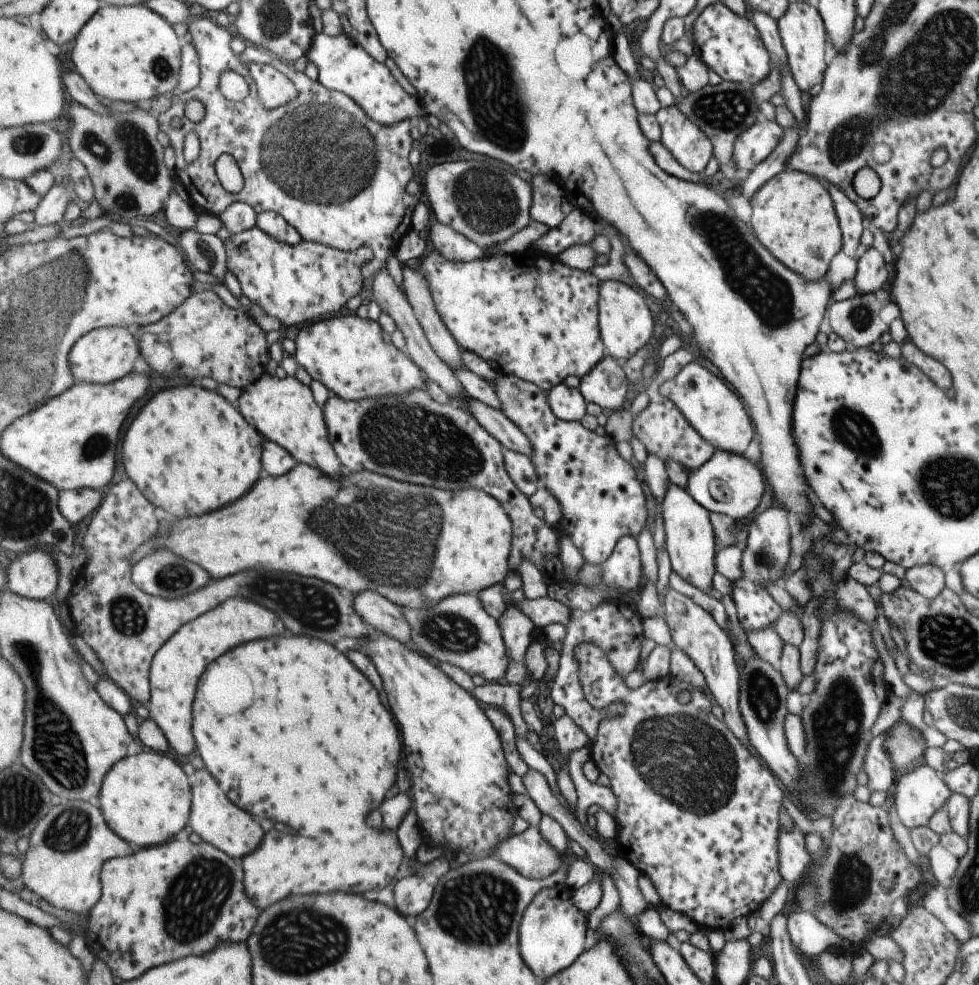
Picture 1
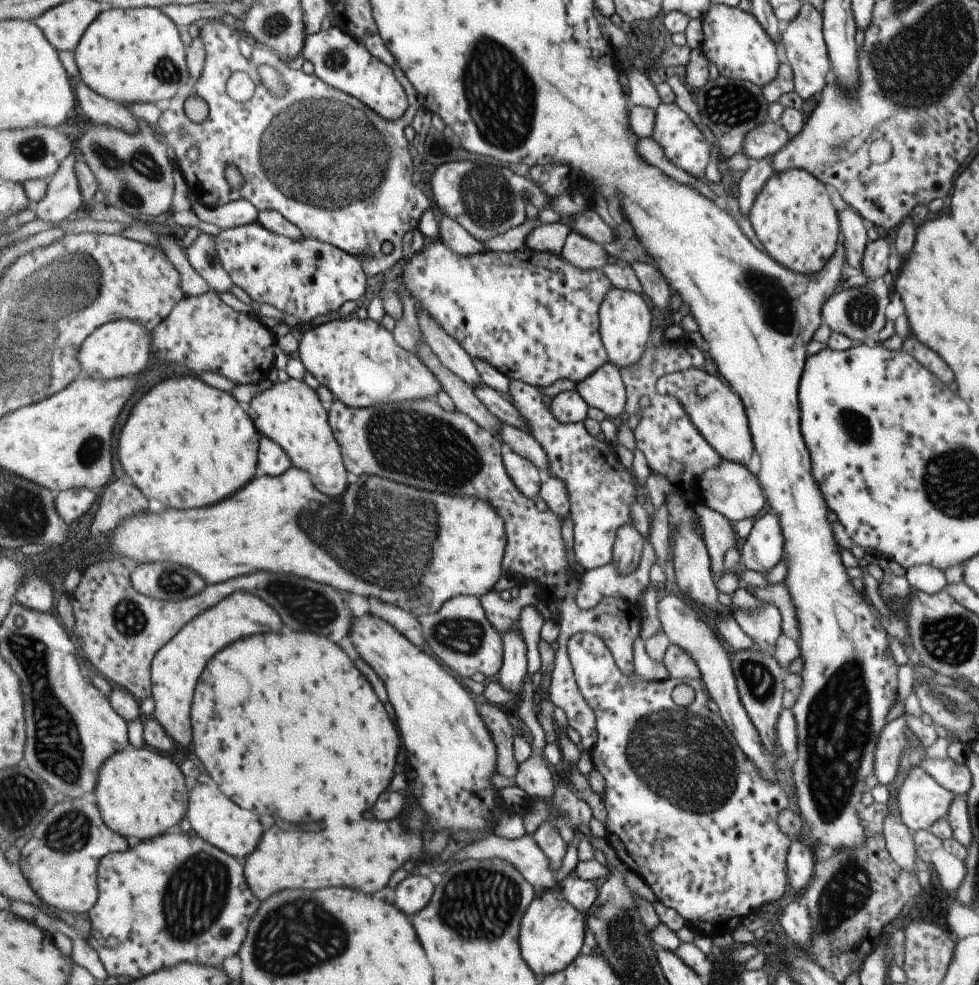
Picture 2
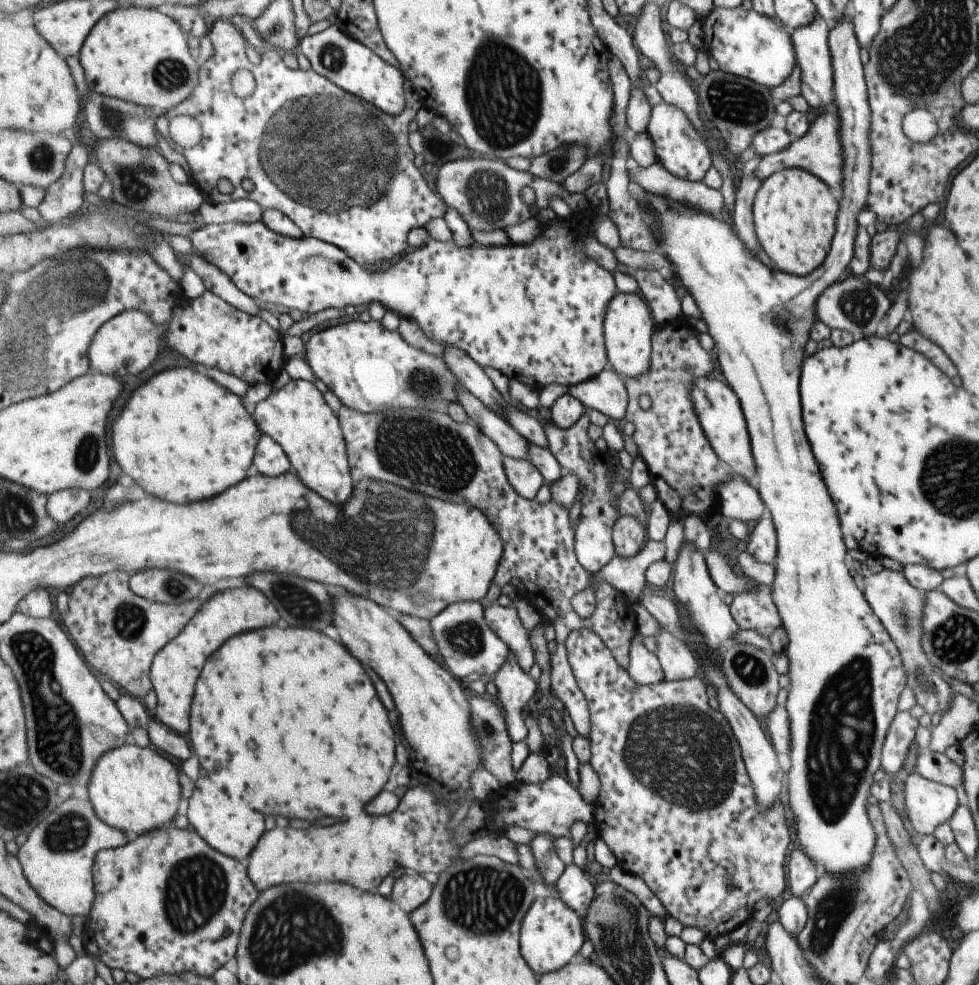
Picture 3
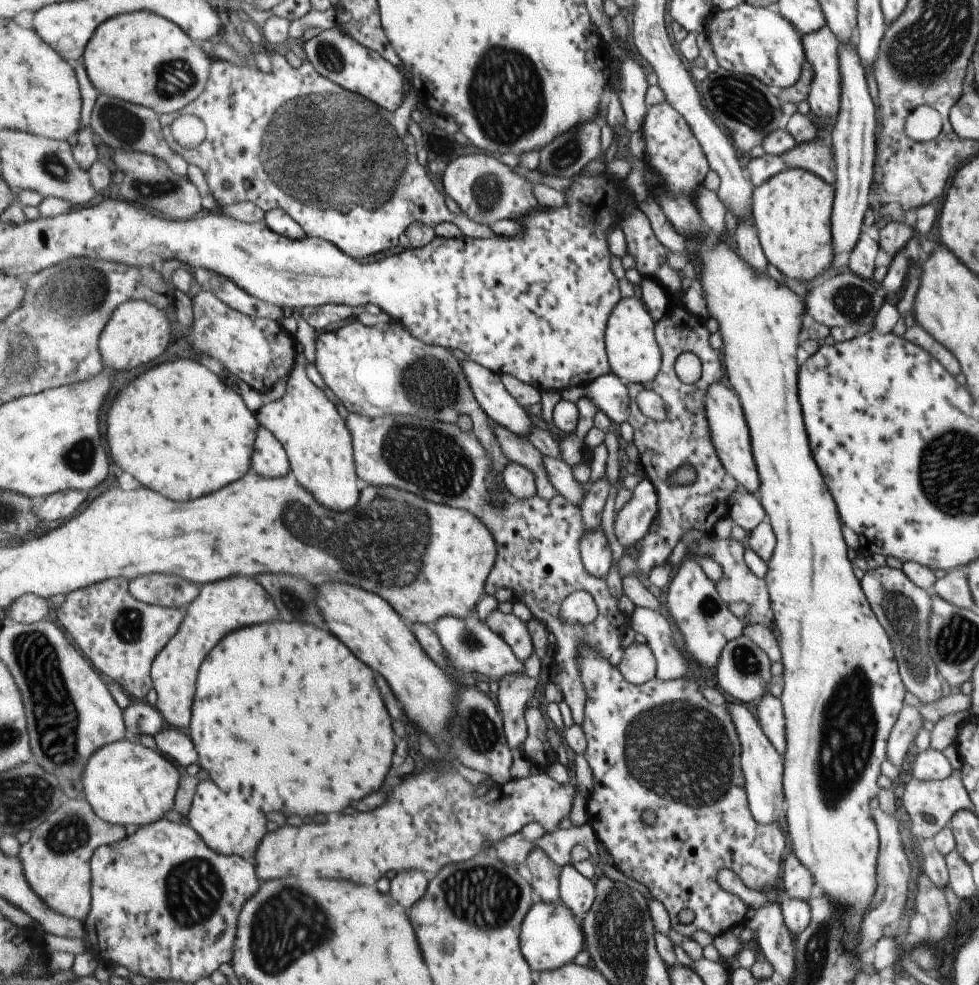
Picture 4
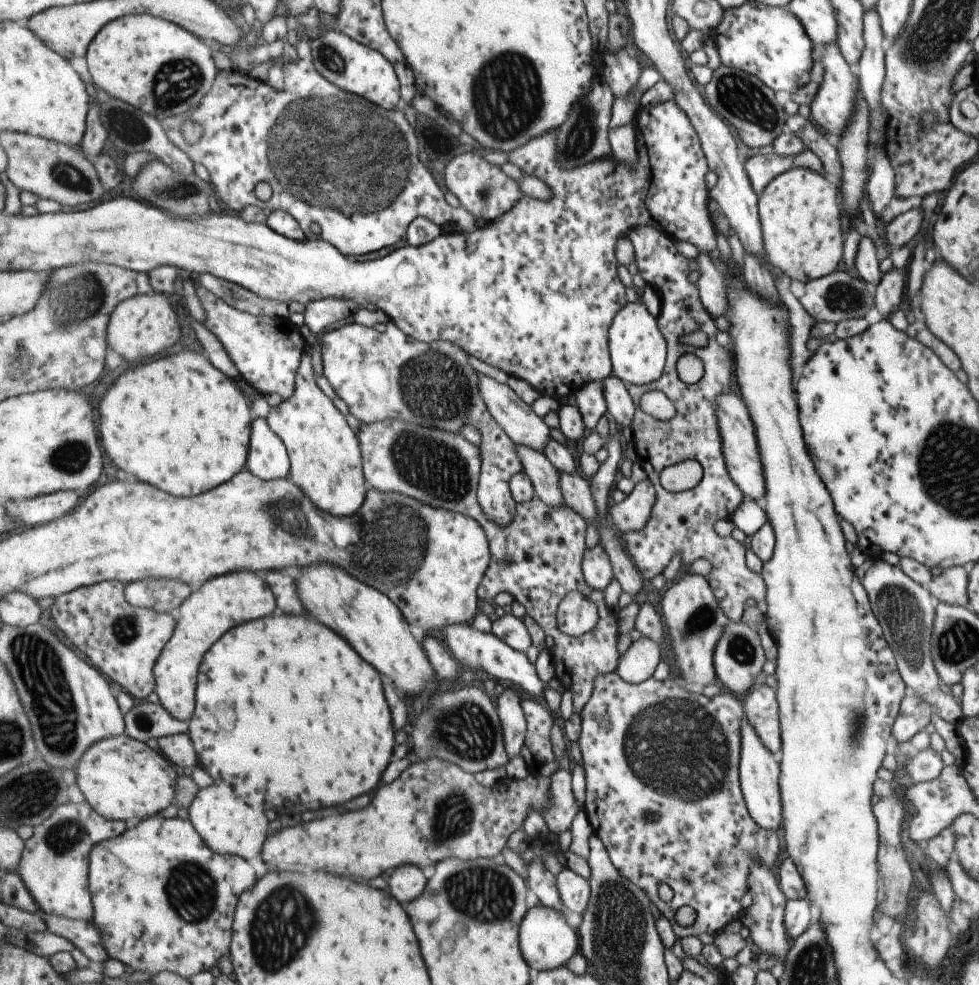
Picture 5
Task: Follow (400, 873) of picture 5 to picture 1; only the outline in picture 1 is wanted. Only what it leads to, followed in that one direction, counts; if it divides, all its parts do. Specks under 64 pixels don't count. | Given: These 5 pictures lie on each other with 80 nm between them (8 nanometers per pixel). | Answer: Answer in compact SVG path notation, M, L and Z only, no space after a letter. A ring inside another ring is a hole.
M412 874L395 882L395 900L397 908L405 912L405 916L419 916L430 907L435 896L436 887L427 880Z

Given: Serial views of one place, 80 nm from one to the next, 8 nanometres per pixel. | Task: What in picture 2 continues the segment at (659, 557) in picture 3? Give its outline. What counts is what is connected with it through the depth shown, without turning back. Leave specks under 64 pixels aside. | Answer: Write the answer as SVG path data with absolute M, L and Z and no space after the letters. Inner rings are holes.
M647 542L640 567L635 572L619 574L612 564L591 568L581 576L574 599L585 610L595 608L605 597L619 597L637 603L644 594L643 590L652 584L647 573L657 562L655 547Z

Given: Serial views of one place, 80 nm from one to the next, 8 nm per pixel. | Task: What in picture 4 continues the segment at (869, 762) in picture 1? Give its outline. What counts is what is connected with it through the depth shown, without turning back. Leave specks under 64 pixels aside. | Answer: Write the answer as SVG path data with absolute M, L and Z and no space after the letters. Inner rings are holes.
M915 706L901 707L886 742L885 762L887 764L899 769L907 750L909 750L909 744L914 742L915 735L922 729L922 724L923 718Z

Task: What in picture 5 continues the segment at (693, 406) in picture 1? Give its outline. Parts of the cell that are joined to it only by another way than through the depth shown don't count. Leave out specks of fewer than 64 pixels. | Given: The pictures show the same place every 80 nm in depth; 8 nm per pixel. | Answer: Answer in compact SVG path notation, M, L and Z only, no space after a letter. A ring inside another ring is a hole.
M725 393L719 396L719 424L723 433L724 455L732 479L744 493L744 497L754 501L764 497L764 478L757 452L753 423L739 394Z

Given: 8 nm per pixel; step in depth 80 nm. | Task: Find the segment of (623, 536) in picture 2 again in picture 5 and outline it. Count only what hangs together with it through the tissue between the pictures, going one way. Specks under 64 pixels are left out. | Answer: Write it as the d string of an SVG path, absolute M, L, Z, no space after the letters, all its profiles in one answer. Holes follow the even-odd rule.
M646 477L625 500L611 506L610 516L621 537L642 531L648 525L657 495L655 485Z

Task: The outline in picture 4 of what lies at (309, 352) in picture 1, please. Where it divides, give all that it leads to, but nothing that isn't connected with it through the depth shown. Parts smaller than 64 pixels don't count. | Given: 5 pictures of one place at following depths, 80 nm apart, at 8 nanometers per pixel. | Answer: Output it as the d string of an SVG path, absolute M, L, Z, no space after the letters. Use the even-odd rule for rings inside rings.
M359 321L347 324L335 331L323 332L316 338L315 364L326 386L351 413L359 413L371 418L387 415L411 415L422 419L457 423L461 415L467 415L474 422L474 431L485 444L497 470L504 470L513 463L502 451L496 439L491 418L475 398L467 376L463 372L460 360L451 354L451 350L441 345L430 345L413 336L401 323L397 322L385 332L379 326L365 326Z

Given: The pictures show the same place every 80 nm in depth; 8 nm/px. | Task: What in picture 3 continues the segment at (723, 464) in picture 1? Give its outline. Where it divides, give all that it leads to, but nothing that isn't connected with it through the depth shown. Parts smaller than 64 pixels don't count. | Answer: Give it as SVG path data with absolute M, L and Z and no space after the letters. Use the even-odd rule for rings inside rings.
M741 475L730 478L728 483L721 483L719 496L723 506L723 516L742 520L748 526L766 515L765 506L753 482L747 482Z

